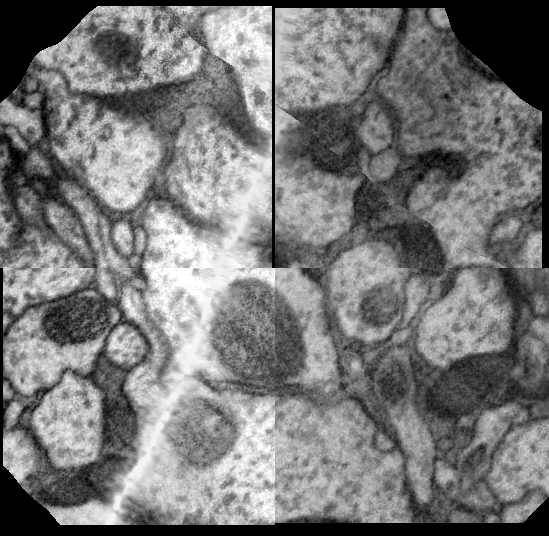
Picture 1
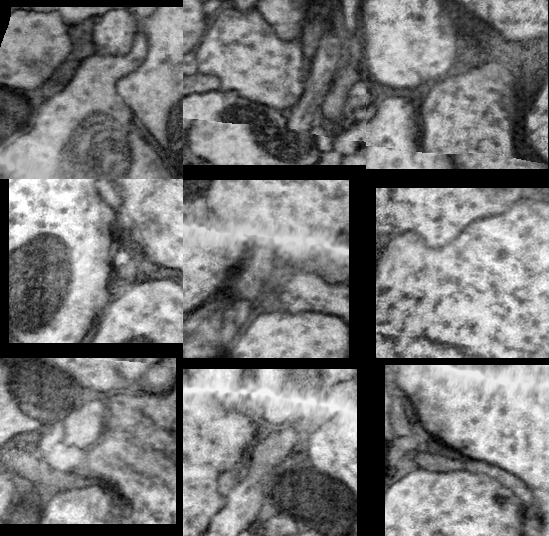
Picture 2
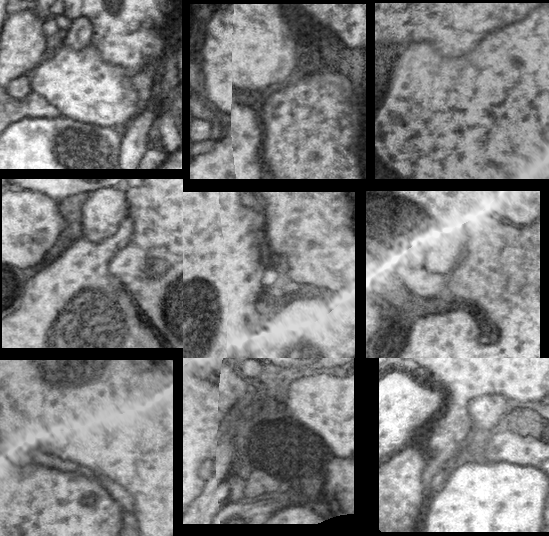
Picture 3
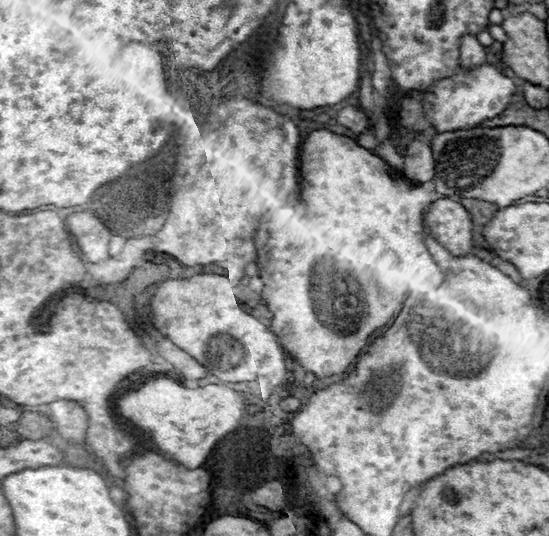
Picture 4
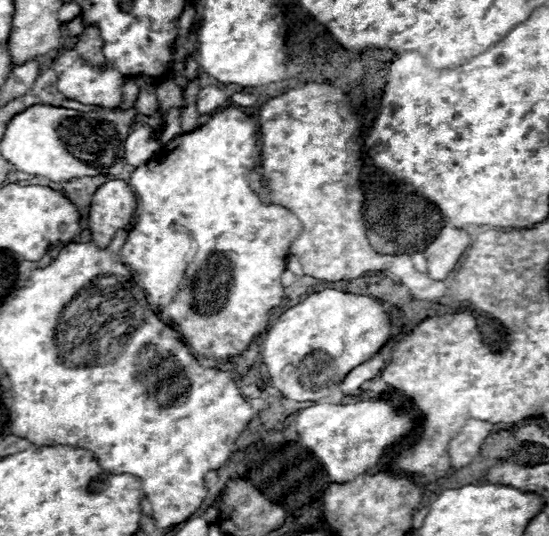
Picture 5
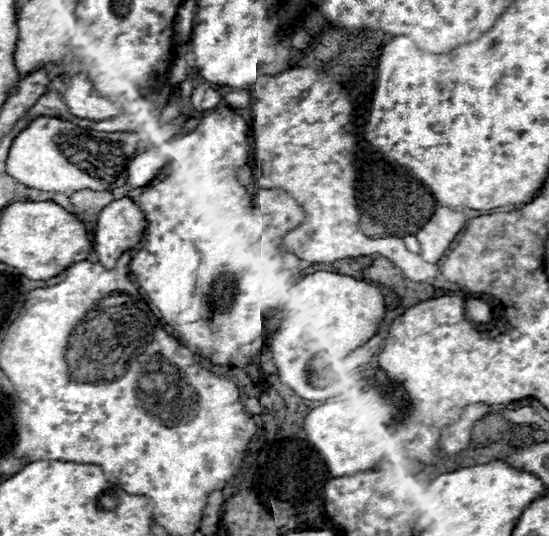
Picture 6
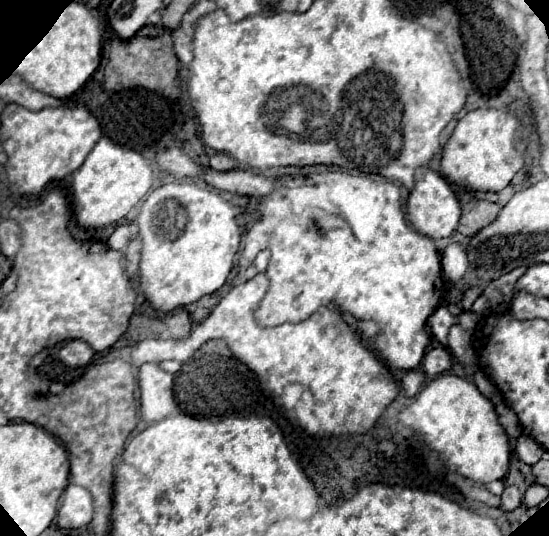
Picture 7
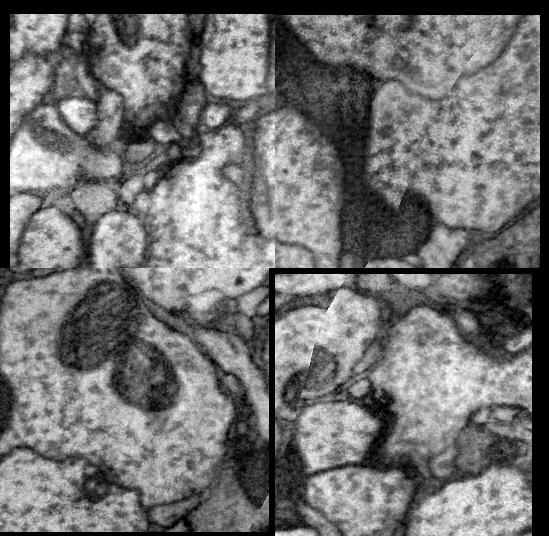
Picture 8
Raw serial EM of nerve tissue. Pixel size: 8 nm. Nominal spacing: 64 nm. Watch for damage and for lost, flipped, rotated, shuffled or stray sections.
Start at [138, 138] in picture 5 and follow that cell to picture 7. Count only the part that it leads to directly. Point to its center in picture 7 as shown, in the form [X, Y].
[454, 263]

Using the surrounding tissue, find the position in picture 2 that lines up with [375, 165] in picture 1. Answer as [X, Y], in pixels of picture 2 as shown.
[59, 452]

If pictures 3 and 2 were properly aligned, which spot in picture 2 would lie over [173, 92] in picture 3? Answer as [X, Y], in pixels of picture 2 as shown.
[340, 66]

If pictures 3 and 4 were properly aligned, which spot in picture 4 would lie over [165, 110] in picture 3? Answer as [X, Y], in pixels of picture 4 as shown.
[387, 120]

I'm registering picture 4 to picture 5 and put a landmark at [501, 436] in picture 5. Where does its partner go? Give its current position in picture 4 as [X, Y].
[35, 418]

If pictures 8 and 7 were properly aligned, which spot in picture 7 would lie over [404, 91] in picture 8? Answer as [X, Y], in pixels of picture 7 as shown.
[294, 515]

